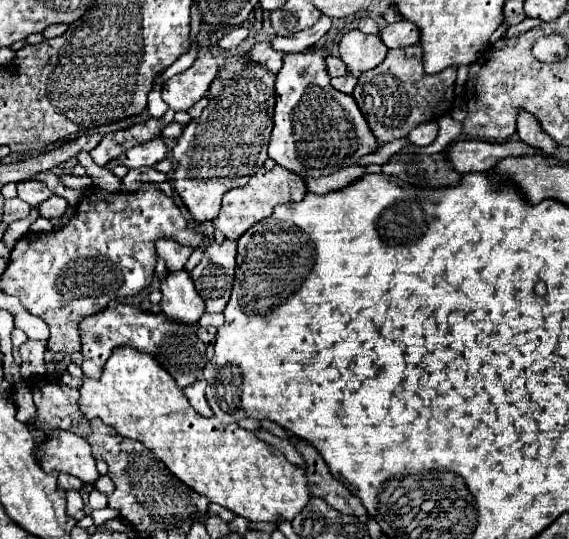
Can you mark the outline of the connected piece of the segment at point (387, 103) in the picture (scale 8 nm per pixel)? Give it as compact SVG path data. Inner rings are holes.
M410 45L404 49L390 49L378 67L362 73L352 97L356 99L378 141L388 143L392 139L406 137L408 131L420 123L436 121L448 115L454 101L454 81L456 67L444 69L438 75L426 75L422 67L422 47Z

